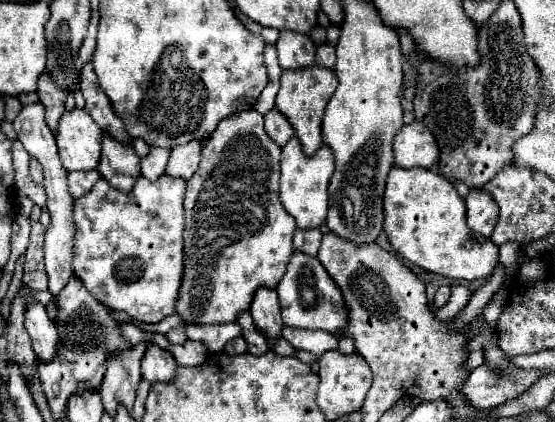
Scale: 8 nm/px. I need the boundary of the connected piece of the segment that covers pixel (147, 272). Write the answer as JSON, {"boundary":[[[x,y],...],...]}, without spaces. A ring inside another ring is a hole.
{"boundary":[[[160,176],[156,182],[138,178],[132,192],[124,194],[112,188],[104,178],[96,182],[92,192],[76,200],[74,222],[78,226],[74,246],[74,270],[82,284],[112,310],[128,312],[134,320],[156,324],[162,318],[174,314],[174,302],[182,280],[182,232],[184,232],[184,190],[186,182],[170,176]]]}

